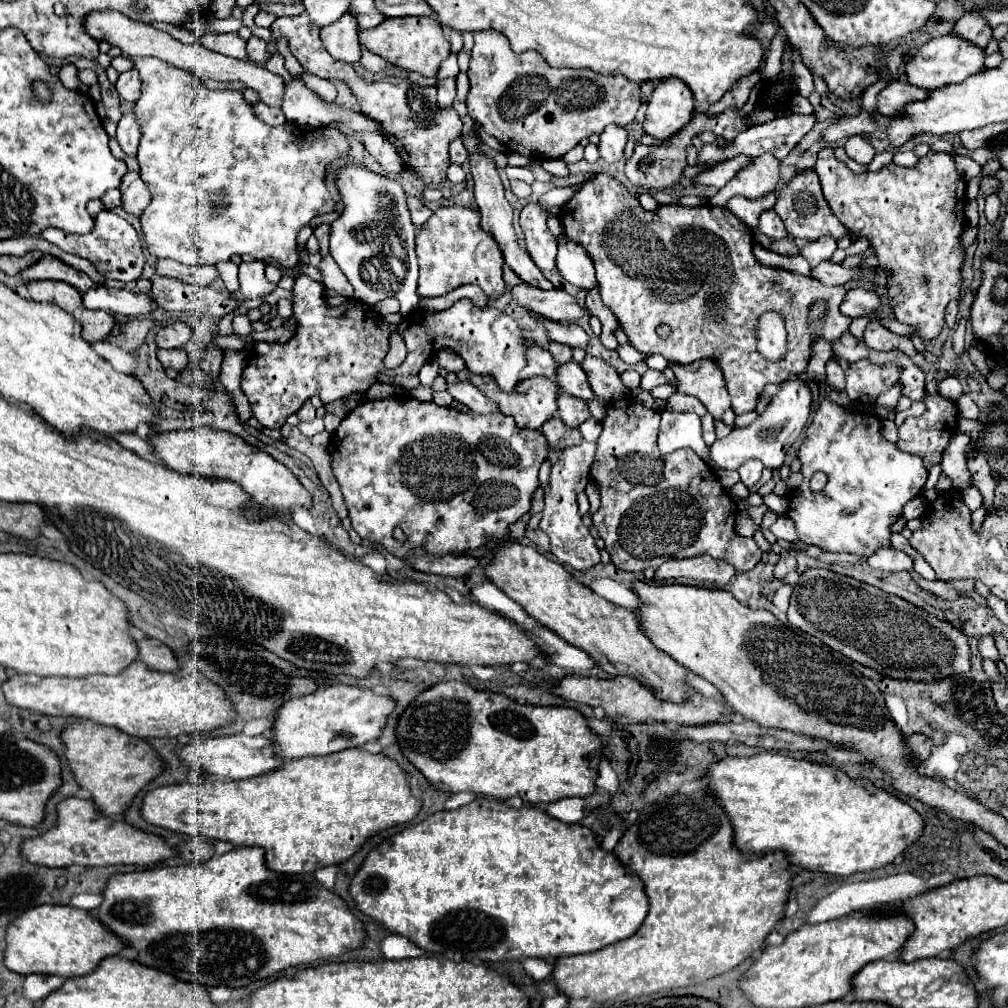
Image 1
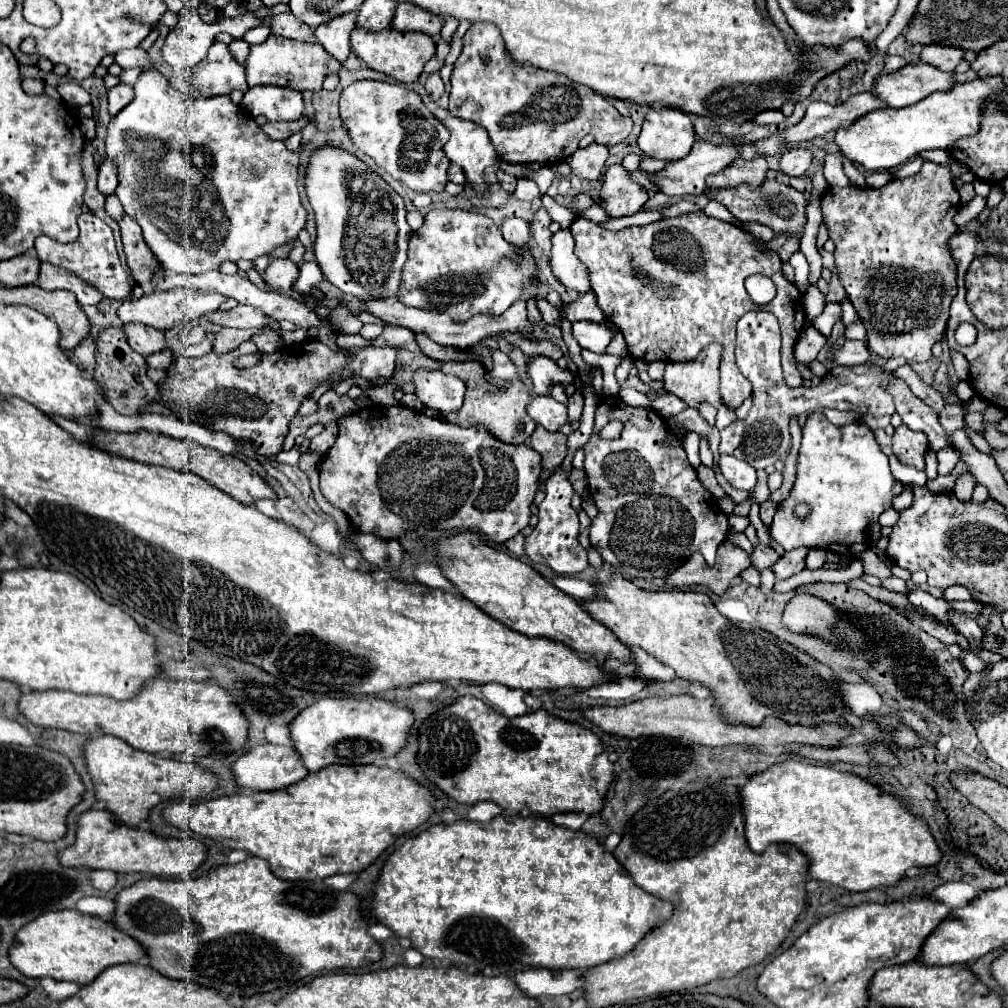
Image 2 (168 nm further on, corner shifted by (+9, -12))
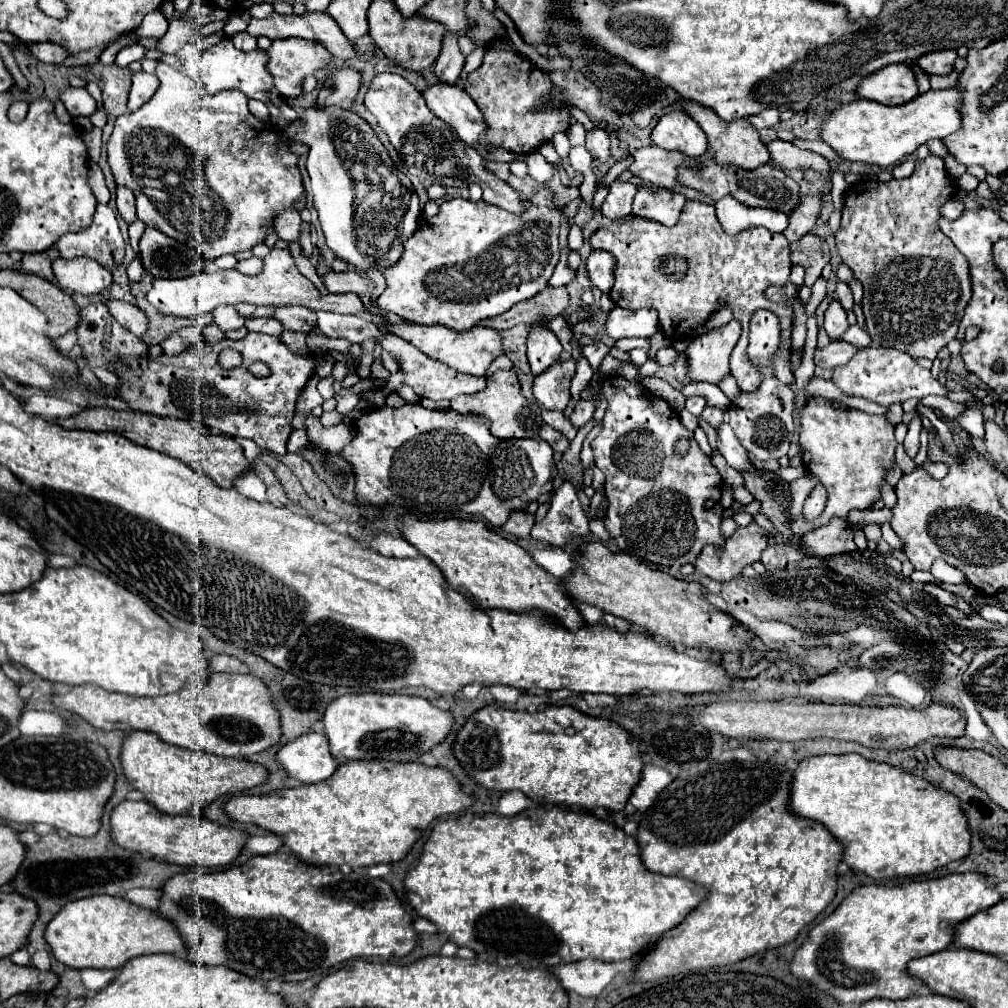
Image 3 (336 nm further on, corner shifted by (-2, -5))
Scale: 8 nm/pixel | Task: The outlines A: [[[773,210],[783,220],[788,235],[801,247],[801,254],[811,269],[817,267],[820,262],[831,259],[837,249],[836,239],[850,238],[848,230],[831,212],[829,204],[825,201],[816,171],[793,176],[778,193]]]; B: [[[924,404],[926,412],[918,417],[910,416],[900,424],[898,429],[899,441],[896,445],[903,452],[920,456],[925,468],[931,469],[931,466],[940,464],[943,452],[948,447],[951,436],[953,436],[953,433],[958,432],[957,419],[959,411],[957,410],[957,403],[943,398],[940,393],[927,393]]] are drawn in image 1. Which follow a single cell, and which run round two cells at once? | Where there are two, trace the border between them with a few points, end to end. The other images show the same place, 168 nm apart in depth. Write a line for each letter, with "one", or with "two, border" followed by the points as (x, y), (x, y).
A: two, border (835, 239), (831, 235), (825, 234), (807, 242), (801, 248)
B: one

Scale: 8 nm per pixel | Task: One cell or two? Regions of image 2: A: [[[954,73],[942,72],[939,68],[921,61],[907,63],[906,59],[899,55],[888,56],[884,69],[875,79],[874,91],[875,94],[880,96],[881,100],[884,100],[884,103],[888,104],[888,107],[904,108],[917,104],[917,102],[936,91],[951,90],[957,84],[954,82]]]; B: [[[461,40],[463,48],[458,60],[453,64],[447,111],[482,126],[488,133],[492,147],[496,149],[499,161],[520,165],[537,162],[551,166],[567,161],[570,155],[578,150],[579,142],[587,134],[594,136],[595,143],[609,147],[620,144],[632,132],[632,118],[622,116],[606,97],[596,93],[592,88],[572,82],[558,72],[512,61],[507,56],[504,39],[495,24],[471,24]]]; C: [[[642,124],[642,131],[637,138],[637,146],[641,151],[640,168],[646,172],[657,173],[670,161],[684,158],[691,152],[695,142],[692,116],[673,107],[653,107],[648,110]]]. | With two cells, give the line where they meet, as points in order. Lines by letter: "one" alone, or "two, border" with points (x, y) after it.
A: two, border (907, 63), (887, 74), (879, 76)
B: one
C: two, border (642, 155), (656, 157), (669, 161)

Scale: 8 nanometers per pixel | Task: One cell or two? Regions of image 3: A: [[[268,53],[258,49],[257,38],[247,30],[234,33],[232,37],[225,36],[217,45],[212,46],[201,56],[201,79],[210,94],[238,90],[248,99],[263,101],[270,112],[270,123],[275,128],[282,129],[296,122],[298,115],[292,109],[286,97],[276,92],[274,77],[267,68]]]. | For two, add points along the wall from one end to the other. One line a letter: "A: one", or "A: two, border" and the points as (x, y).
A: two, border (230, 38), (232, 44), (240, 50), (250, 51), (255, 48), (257, 49)

